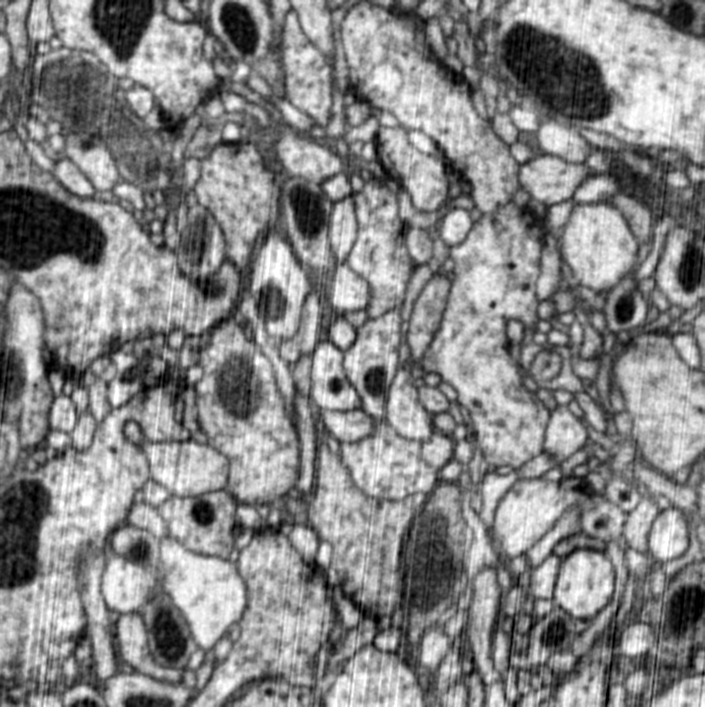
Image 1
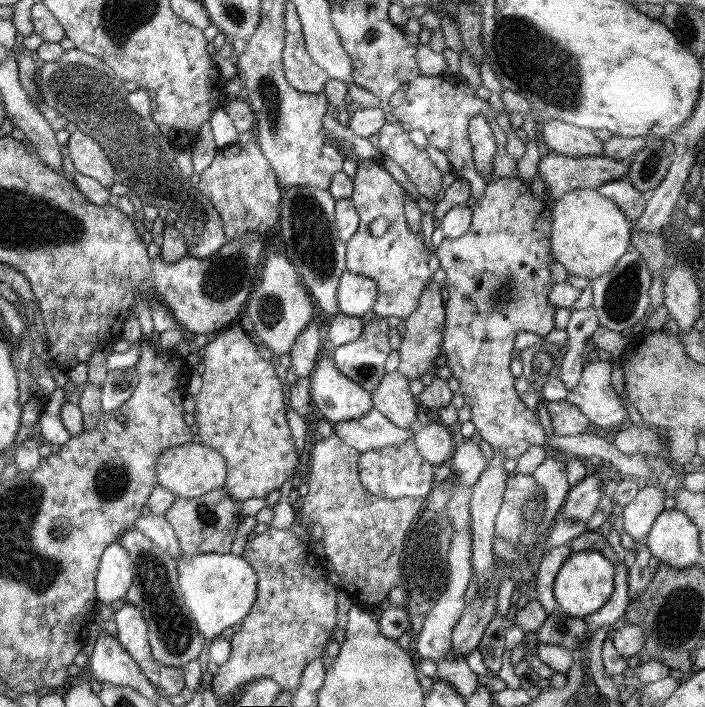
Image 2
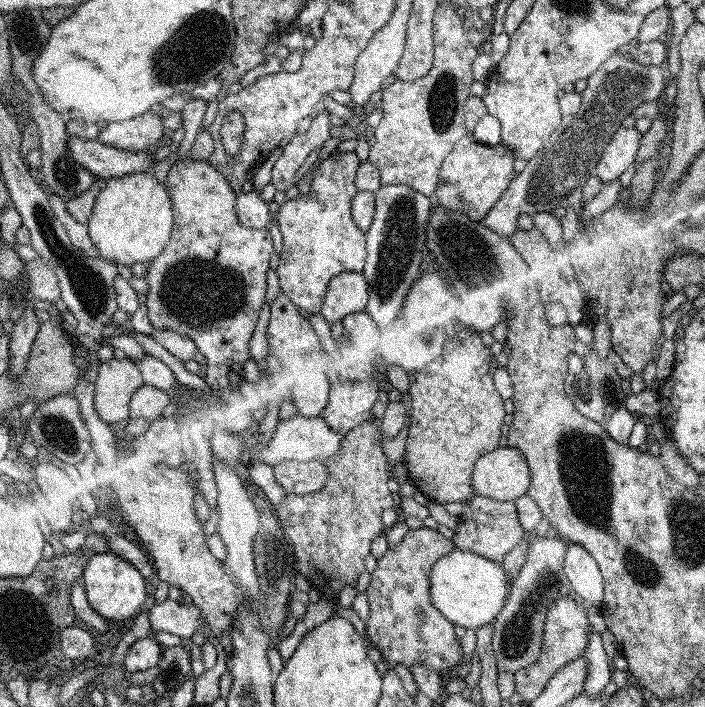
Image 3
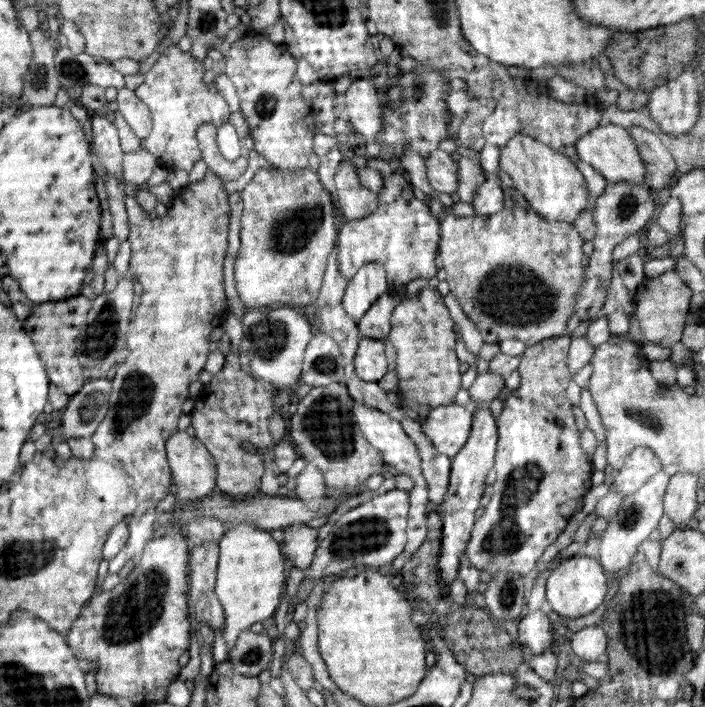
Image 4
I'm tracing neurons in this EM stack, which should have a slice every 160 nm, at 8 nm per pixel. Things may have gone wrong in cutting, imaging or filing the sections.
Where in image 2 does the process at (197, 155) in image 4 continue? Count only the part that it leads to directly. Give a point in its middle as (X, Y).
(129, 24)

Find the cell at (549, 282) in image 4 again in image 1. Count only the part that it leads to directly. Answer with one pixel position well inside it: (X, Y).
(497, 268)

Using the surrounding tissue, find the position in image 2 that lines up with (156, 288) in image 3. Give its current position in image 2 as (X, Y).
(556, 291)

